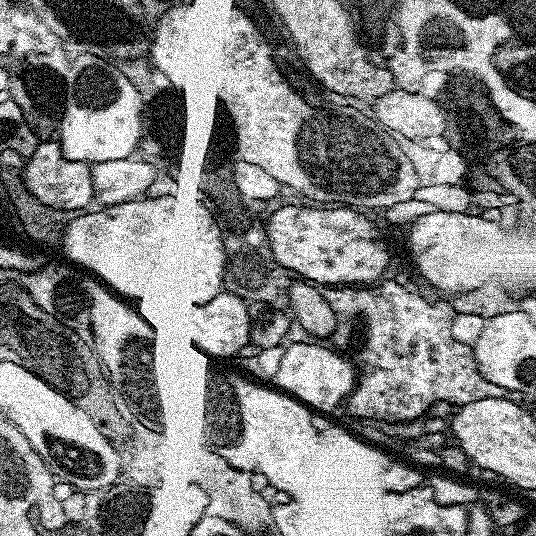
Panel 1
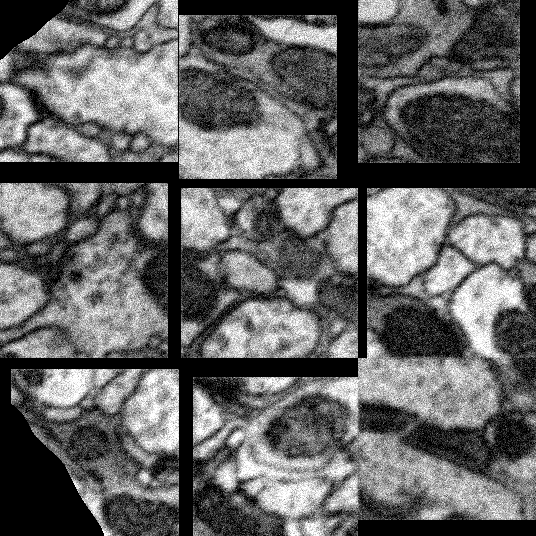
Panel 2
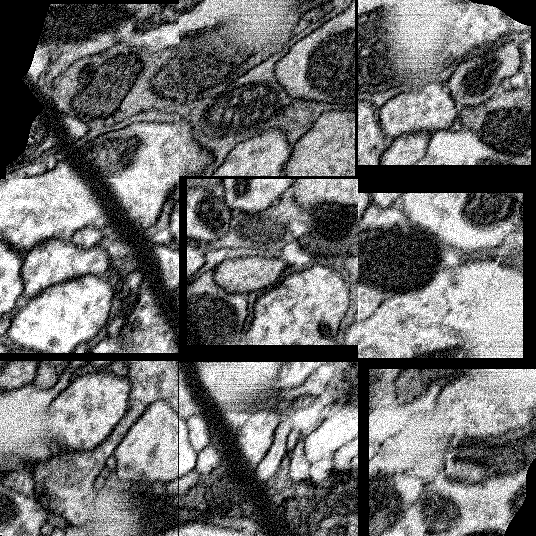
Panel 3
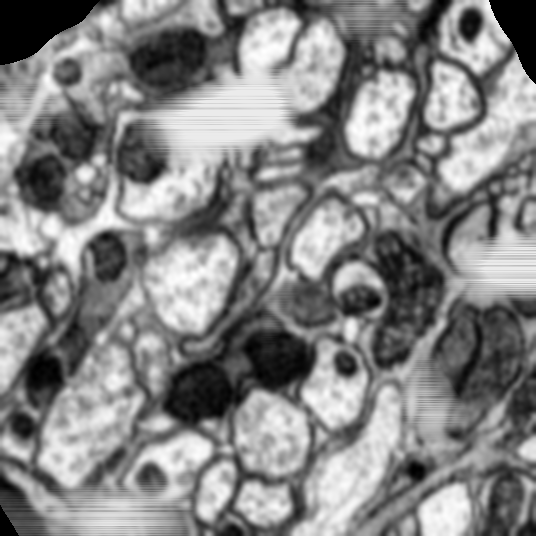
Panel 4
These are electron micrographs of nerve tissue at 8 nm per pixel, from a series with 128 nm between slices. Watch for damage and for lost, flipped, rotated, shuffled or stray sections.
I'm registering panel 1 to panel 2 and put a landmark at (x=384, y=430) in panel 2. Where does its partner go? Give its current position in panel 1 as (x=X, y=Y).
(x=301, y=68)

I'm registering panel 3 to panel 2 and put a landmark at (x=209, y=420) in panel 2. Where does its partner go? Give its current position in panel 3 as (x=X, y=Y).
(x=254, y=438)

